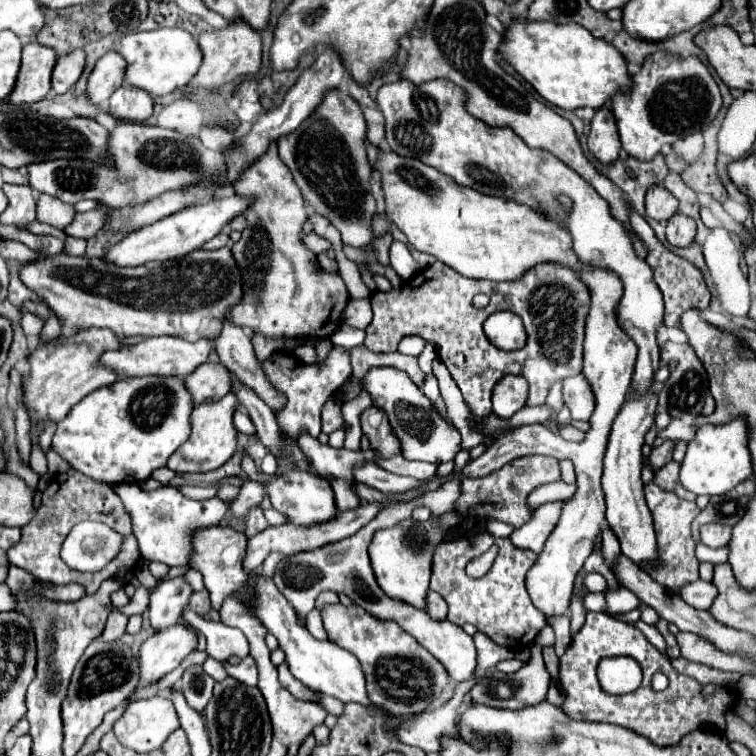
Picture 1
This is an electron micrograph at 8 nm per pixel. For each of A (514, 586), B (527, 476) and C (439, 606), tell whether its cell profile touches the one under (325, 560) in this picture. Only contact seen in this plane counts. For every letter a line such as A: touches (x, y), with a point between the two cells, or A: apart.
A: touches (453, 623)
B: touches (458, 497)
C: touches (433, 617)

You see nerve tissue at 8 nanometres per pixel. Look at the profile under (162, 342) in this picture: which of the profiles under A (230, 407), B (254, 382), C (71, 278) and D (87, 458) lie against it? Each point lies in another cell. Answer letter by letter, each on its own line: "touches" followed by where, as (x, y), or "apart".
A: apart
B: touches (213, 347)
C: touches (180, 337)
D: touches (152, 375)

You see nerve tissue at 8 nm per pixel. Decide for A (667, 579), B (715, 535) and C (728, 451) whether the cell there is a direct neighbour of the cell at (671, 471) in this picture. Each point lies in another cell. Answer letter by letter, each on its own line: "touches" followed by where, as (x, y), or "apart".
A: touches (673, 493)
B: apart
C: touches (682, 485)

